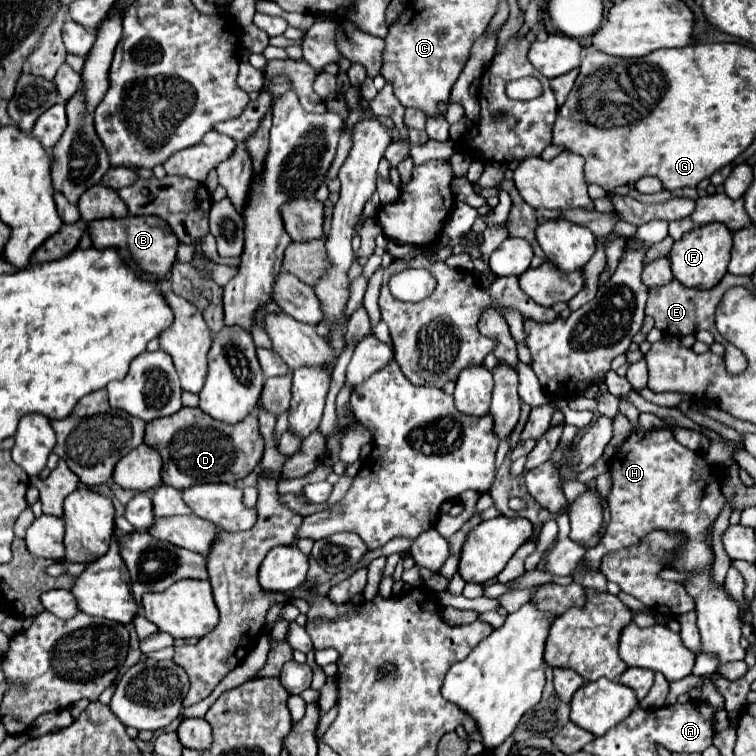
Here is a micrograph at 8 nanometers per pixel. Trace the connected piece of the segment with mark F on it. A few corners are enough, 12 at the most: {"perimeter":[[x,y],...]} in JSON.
{"perimeter":[[696,227],[672,245],[672,275],[712,289],[726,275],[732,233]]}

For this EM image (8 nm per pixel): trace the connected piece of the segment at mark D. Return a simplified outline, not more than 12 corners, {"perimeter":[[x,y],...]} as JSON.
{"perimeter":[[182,407],[148,423],[162,483],[236,483],[264,449],[254,413],[230,425]]}

